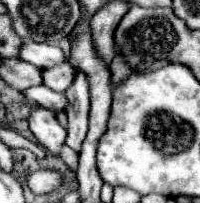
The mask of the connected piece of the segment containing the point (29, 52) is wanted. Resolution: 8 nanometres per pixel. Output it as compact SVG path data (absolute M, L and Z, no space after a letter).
M25 43L21 47L21 59L39 69L47 69L65 63L65 53L61 47L49 43Z

